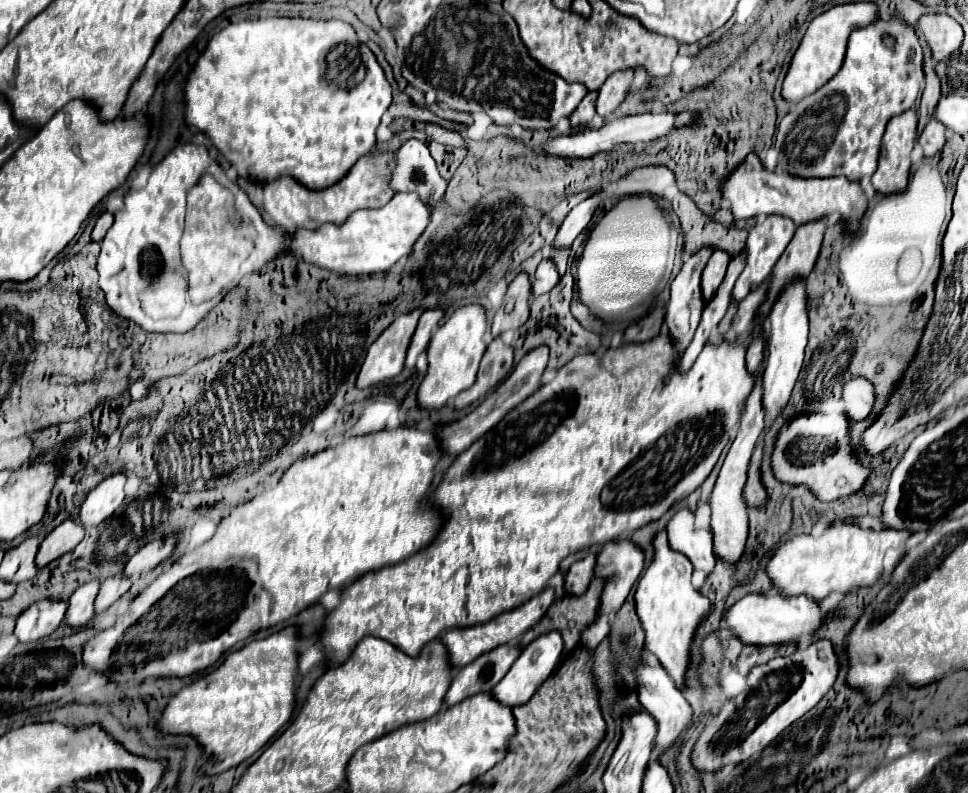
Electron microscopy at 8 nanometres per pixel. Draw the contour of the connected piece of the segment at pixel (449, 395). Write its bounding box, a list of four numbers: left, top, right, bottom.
[418,305,488,409]

